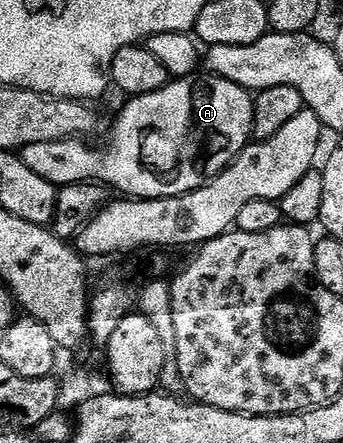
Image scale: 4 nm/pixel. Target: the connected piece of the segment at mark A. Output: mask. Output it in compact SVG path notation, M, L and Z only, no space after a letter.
M197 74L195 76L181 76L179 78L173 79L168 85L162 90L154 90L154 94L142 94L141 96L131 97L127 101L128 105L125 106L124 109L121 110L120 113L116 116L116 121L112 124L112 133L108 136L108 145L105 148L96 148L92 149L88 142L85 142L80 138L73 138L70 140L55 140L54 142L34 142L30 146L26 146L25 148L19 149L18 155L22 162L26 162L26 167L29 168L33 172L33 174L38 174L38 178L42 178L47 184L55 184L57 186L63 186L66 184L91 184L93 182L98 184L103 184L107 186L109 189L115 190L117 188L117 193L123 194L128 198L135 198L137 200L161 200L162 198L166 198L167 196L184 196L188 192L193 192L194 190L198 190L204 184L209 184L212 179L214 179L218 174L222 174L229 168L233 162L238 158L238 154L242 154L242 150L247 148L250 141L253 139L252 135L252 123L254 122L254 96L253 93L247 92L242 86L234 86L234 82L226 82L226 78L218 78L217 76L213 76L211 74Z

